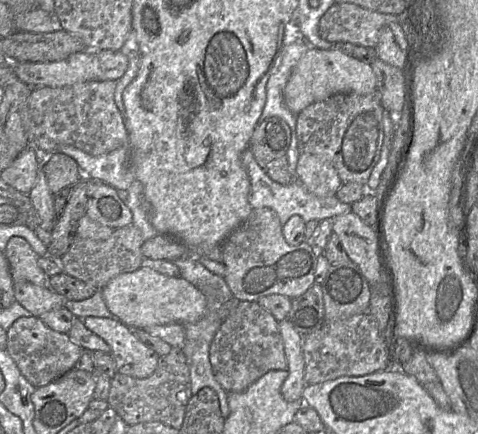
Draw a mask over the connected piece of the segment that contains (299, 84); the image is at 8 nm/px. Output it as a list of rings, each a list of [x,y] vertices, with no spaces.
[[[310,47],[294,67],[284,89],[284,103],[294,114],[307,106],[334,94],[367,95],[376,91],[376,78],[369,63],[353,58],[339,50]]]

